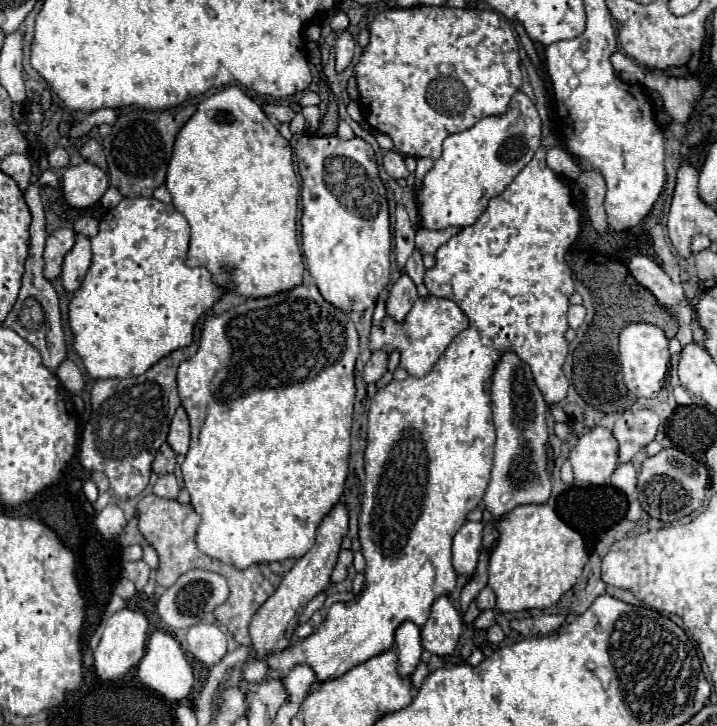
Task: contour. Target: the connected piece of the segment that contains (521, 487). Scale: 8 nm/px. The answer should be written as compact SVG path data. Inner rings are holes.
M505 354L493 374L493 424L497 430L491 482L485 490L483 504L495 516L503 516L521 504L545 504L551 496L547 472L547 402L533 382L529 366L515 354Z

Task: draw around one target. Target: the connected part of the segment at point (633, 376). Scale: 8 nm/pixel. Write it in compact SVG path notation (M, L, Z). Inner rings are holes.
M641 322L629 324L619 334L619 360L621 360L623 382L629 388L629 392L633 392L635 396L651 398L661 388L661 382L669 366L667 336L659 326L653 326L653 324L641 324Z

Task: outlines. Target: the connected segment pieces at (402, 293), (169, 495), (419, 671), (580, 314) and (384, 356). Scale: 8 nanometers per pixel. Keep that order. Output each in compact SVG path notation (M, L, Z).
M401 274L401 278L391 288L391 294L389 294L389 300L387 300L389 318L393 318L397 324L403 324L405 316L409 314L409 310L413 308L413 302L417 298L419 296L417 296L417 288L415 288L413 280L409 280L409 276Z
M173 474L169 476L161 476L157 480L157 484L153 486L153 494L159 496L159 498L167 498L167 500L177 500L177 494L179 494L179 486L177 486L177 480Z
M419 662L417 664L417 668L413 670L413 674L411 674L411 680L413 680L413 686L415 686L415 690L419 690L421 688L421 682L425 680L425 676L429 674L429 668L427 668L427 664L425 662Z
M571 306L567 312L567 320L569 320L569 326L573 330L577 330L585 320L585 308L583 306Z
M387 350L373 352L373 356L367 362L365 372L363 372L365 382L377 382L387 372L387 364L389 364L389 352Z

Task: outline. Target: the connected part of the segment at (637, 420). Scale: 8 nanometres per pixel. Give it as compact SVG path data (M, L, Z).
M627 410L613 428L619 440L619 462L629 462L641 448L655 440L659 418L653 410Z

